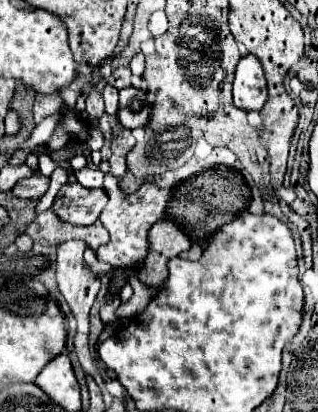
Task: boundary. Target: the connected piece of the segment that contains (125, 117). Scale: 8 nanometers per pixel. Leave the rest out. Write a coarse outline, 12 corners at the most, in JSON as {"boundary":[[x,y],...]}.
{"boundary":[[119,90],[123,128],[147,126],[151,104],[143,90]]}

